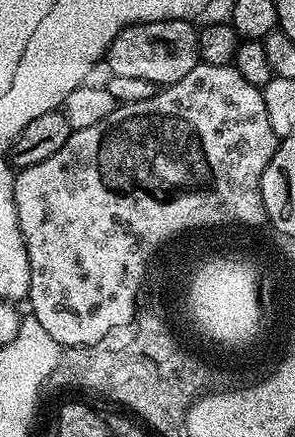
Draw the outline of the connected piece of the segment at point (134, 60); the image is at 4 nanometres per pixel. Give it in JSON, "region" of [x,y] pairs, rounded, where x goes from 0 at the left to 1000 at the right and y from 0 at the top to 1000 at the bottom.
{"region":[[[617,46],[512,48],[508,55],[437,57],[397,78],[359,124],[376,169],[451,174],[461,181],[505,181],[532,195],[583,192],[624,178],[678,144],[668,89],[675,69],[654,50]]]}

